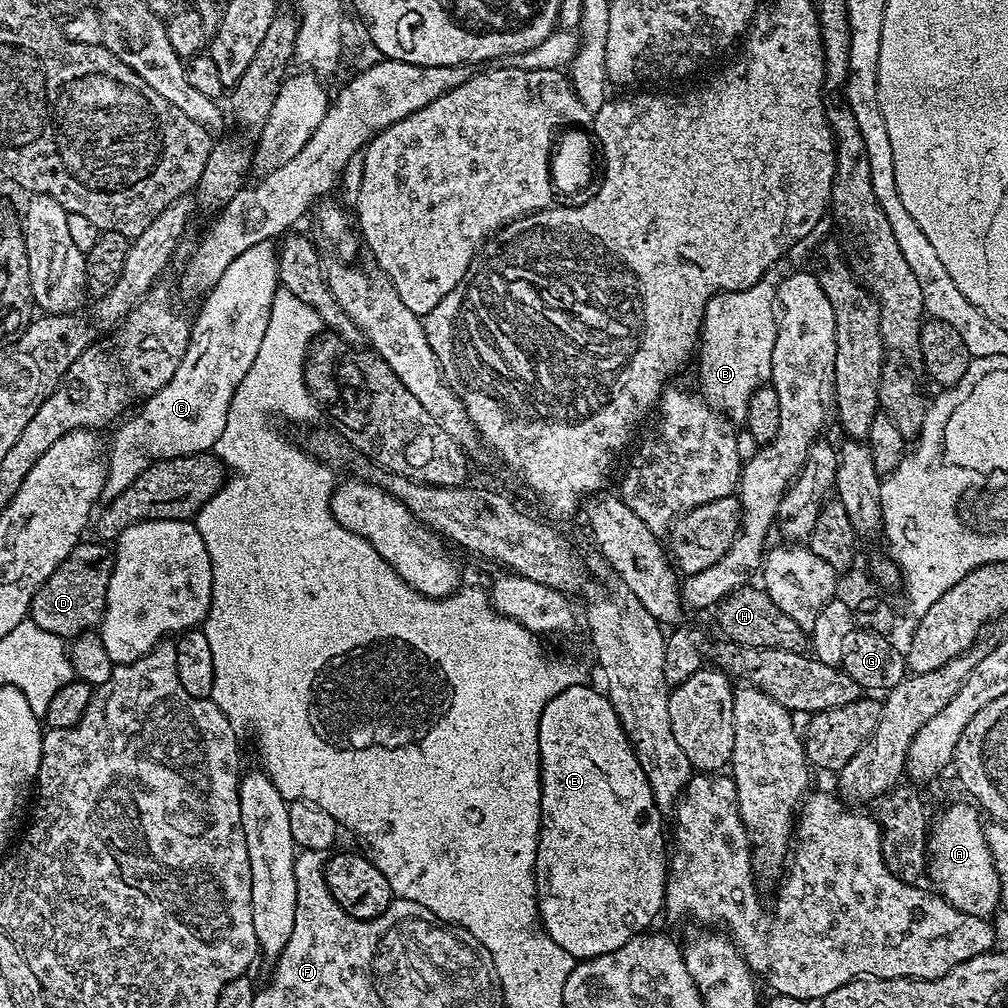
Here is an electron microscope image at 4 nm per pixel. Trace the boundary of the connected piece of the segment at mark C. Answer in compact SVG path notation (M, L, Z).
M265 242L250 246L230 266L226 266L226 274L218 278L218 282L203 297L204 305L200 308L196 320L191 321L192 337L188 340L188 349L174 370L174 378L162 386L152 396L143 401L144 409L140 416L132 416L112 436L112 445L106 448L108 466L108 483L104 485L104 496L111 498L120 496L142 470L146 470L157 460L173 460L179 456L197 456L200 452L211 453L222 439L222 430L226 430L226 414L230 414L230 402L234 398L234 390L246 378L246 370L254 366L254 357L258 354L258 346L262 346L262 334L266 334L266 322L270 320L270 306L278 287L278 252L271 243Z

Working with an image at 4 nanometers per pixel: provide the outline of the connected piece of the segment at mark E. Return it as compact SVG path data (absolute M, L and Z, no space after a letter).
M583 682L570 685L562 690L542 710L542 718L538 726L538 744L540 746L540 834L536 841L536 903L540 909L540 923L544 931L562 950L575 956L577 961L589 960L602 954L610 954L630 938L639 936L641 932L651 929L656 915L665 907L664 891L668 885L669 857L664 856L664 824L662 813L654 802L654 794L650 790L650 782L646 782L646 774L642 774L642 766L636 757L636 751L628 740L626 730L609 702L607 695L596 688L587 688Z

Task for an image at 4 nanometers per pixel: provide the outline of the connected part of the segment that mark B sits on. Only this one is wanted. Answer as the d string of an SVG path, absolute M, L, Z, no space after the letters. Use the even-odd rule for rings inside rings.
M765 276L754 286L738 291L718 292L707 300L704 311L698 346L699 391L712 408L734 422L745 419L752 394L772 377L774 342L777 338L777 283L772 278Z

